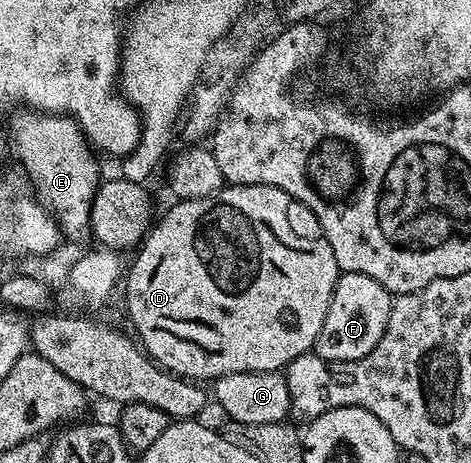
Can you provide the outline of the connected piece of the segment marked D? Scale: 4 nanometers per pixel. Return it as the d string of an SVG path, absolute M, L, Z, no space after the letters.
M229 184L223 185L221 190L217 190L212 196L204 196L203 198L188 198L178 200L173 203L175 206L163 216L162 219L155 221L147 230L145 238L142 239L137 247L138 255L134 258L134 263L129 263L128 269L124 274L124 286L126 282L126 314L130 317L130 322L134 325L133 333L136 335L137 341L140 343L143 350L150 355L153 362L158 363L163 370L169 370L172 374L177 374L179 378L188 378L191 380L213 380L220 376L226 376L232 372L279 372L285 371L286 365L292 360L296 360L296 356L301 354L311 353L314 349L314 341L320 336L320 328L324 328L324 316L328 316L328 304L332 300L332 292L334 285L338 282L340 273L336 264L336 256L332 252L332 248L328 244L328 240L322 234L322 229L318 226L316 216L304 204L300 204L292 196L288 196L288 192L284 192L280 188L272 188L271 186L232 186Z

